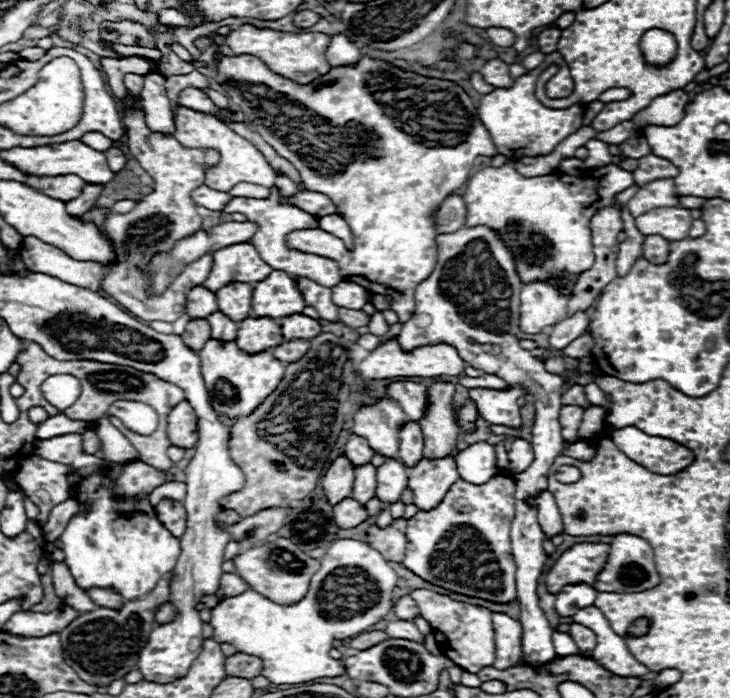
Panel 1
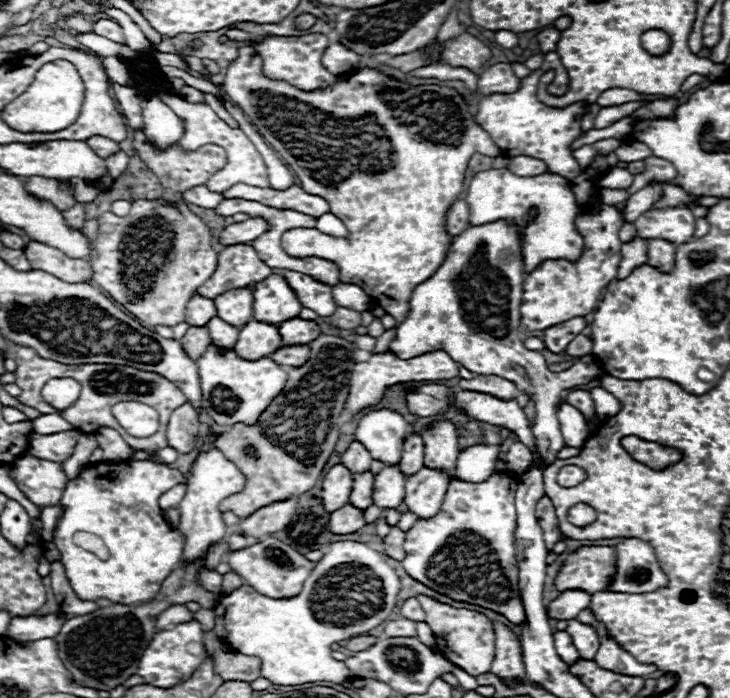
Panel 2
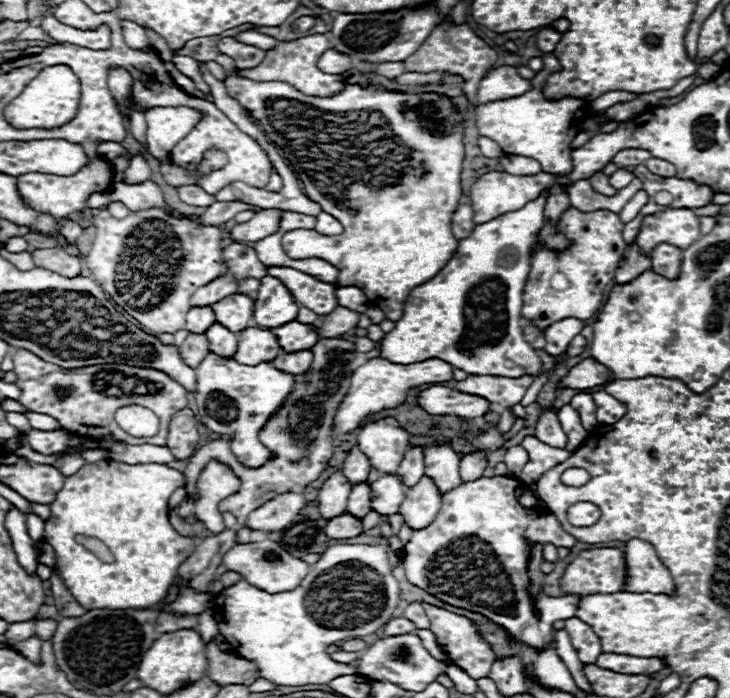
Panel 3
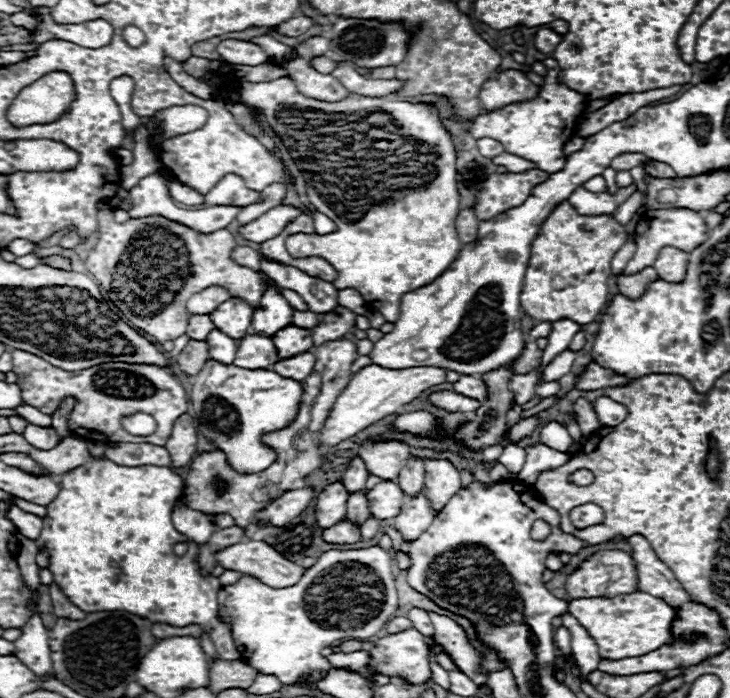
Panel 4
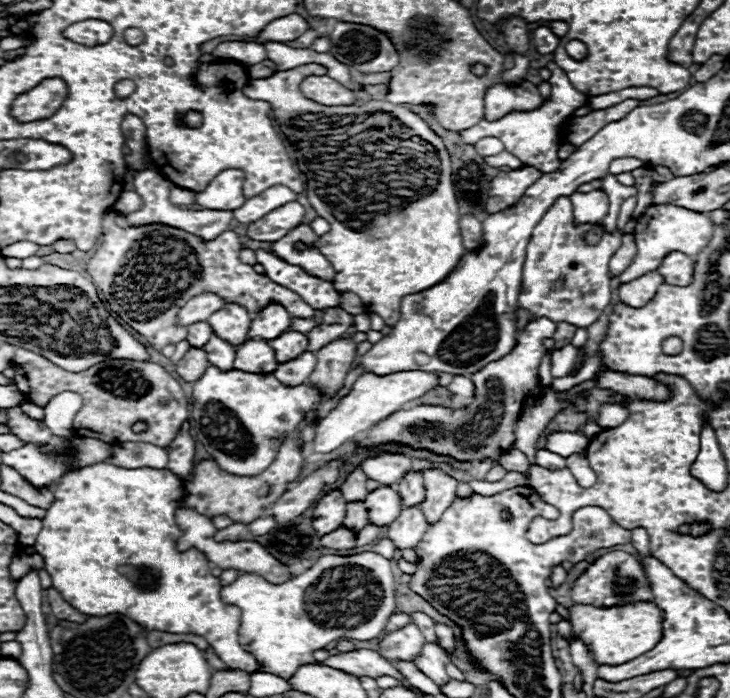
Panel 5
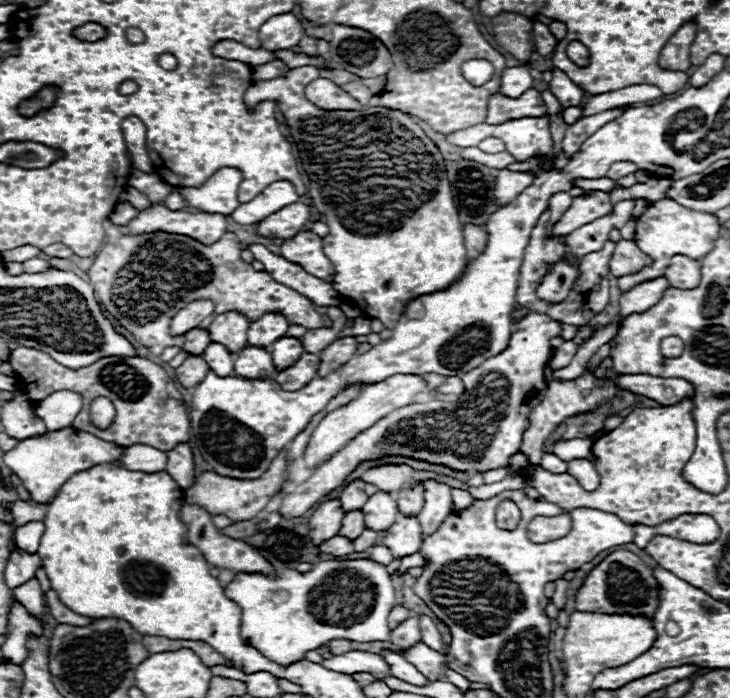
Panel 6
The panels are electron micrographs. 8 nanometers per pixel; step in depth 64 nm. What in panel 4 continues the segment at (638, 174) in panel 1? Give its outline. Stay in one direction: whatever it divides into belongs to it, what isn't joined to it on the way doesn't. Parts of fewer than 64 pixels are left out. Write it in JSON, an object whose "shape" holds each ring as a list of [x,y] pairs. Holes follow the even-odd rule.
{"shape":[[[649,160],[644,164],[645,171],[651,176],[656,176],[656,178],[674,178],[674,170],[672,166],[664,164],[664,162],[654,162],[654,160]],[[636,184],[620,188],[616,194],[593,193],[580,186],[574,190],[573,197],[569,197],[568,201],[576,208],[578,214],[582,214],[582,216],[598,216],[598,214],[616,212],[618,206],[622,202],[626,202],[626,198],[630,198],[630,194],[634,194],[634,192],[636,192]]]}

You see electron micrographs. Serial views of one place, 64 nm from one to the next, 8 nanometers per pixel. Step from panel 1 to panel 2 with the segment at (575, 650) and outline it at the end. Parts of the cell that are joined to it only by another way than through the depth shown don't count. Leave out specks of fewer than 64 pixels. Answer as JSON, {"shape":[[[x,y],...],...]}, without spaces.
{"shape":[[[554,632],[554,646],[556,646],[556,652],[560,654],[560,658],[568,664],[572,664],[574,660],[580,658],[580,654],[578,654],[568,632]]]}

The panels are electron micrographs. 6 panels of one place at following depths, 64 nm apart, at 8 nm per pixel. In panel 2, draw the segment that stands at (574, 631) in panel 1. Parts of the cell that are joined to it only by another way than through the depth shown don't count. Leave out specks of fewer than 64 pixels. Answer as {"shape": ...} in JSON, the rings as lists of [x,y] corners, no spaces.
{"shape":[[[568,620],[566,632],[572,636],[572,642],[576,644],[576,648],[580,652],[580,658],[592,660],[598,650],[598,634],[594,632],[594,628],[586,626],[578,620]]]}

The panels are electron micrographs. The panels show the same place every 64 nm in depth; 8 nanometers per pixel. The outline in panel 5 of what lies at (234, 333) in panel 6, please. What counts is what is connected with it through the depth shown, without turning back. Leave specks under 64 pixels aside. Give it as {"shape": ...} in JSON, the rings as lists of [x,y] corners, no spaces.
{"shape":[[[224,304],[220,310],[216,310],[208,318],[208,322],[210,322],[216,336],[238,346],[248,338],[252,318],[250,318],[250,312],[244,306]]]}

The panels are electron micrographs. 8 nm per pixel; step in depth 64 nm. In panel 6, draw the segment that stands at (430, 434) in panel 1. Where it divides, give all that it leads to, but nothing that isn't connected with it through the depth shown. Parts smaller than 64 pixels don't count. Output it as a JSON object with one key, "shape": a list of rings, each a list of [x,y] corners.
{"shape":[[[424,480],[424,506],[418,514],[424,538],[432,534],[452,508],[452,488],[436,480]]]}

